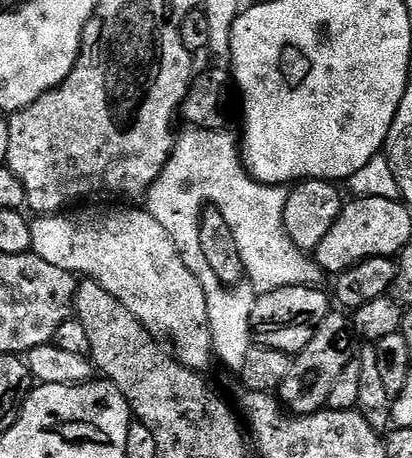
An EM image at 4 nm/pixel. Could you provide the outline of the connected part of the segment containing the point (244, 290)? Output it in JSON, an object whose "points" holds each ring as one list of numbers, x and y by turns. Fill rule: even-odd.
{"points":[[194,127,185,131,189,132,183,133,182,136,180,133,174,139,173,153,170,154,169,161,165,163,159,178,148,190,147,211,155,218,155,222,159,222,159,226,163,226,163,230,167,230,167,234,171,234,171,242,175,242,183,264,187,266,187,270,191,271,204,290,214,357,219,362,221,360,233,372,240,372,244,363,247,362,247,354,255,344,250,320,257,294,271,290,283,290,287,286,315,288,322,283,323,273,316,259,290,250,289,236,285,233,283,226,283,210,287,206,290,189,280,184,261,184,251,176,249,169,245,166,238,137,236,140,235,137,228,136,228,131,212,132,206,128],[206,206,217,208,219,214,227,218,227,226,231,226,235,246,239,246,239,258,243,258,245,280,253,283,254,292,247,287,247,284,234,286,223,284,212,273,211,266,208,265,207,258,203,256,199,243,199,222]]}

